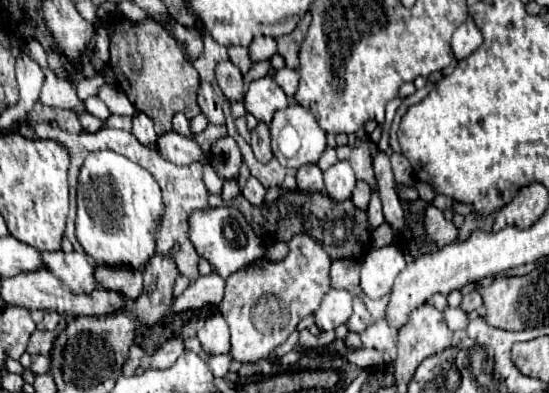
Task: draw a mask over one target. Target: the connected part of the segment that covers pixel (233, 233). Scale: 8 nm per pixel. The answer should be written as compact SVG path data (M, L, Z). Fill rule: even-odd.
M217 207L217 209L197 209L187 217L187 233L195 251L205 257L221 277L229 277L231 273L243 269L245 265L265 257L265 243L253 233L247 219L233 207Z

